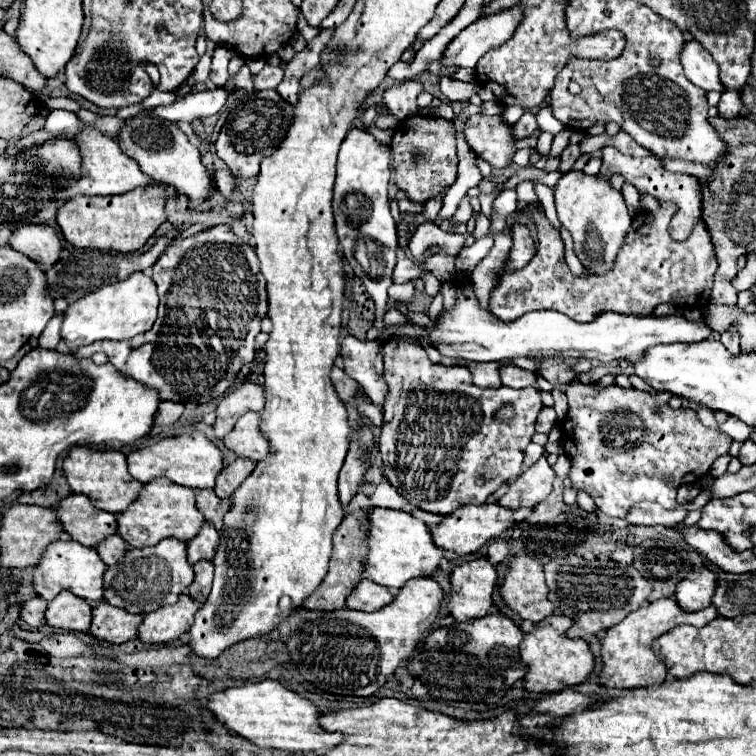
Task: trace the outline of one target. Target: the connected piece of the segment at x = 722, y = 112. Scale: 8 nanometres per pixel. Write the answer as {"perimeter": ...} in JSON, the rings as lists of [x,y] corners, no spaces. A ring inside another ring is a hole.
{"perimeter":[[[725,90],[721,100],[719,100],[719,116],[723,118],[735,118],[739,116],[739,110],[741,110],[741,100],[739,100],[739,94],[733,92],[733,90]]]}

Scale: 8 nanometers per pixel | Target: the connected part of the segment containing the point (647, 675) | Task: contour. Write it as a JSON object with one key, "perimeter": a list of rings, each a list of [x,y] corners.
{"perimeter":[[[661,598],[657,602],[641,606],[639,610],[631,612],[627,618],[623,618],[619,624],[607,628],[605,636],[599,640],[601,642],[601,660],[603,660],[599,684],[605,688],[639,688],[639,686],[651,686],[651,684],[665,682],[665,676],[667,676],[665,664],[653,654],[651,642],[675,626],[691,624],[695,628],[703,628],[713,618],[717,618],[717,610],[713,610],[713,606],[699,610],[699,612],[683,612],[683,610],[679,610],[679,606],[673,598]]]}

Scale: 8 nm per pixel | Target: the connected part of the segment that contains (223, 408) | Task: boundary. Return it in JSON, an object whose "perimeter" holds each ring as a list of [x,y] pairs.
{"perimeter":[[[245,382],[241,388],[235,392],[227,394],[221,398],[217,406],[217,418],[215,418],[215,438],[223,440],[225,434],[231,432],[235,422],[241,418],[245,412],[261,412],[265,406],[263,398],[263,388],[259,384]]]}

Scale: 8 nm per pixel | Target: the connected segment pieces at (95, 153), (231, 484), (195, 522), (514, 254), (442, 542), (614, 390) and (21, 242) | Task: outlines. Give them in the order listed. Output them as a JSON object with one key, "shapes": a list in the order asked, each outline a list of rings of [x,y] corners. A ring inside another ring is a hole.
{"shapes":[[[[85,126],[73,138],[73,142],[79,146],[79,152],[81,152],[81,174],[77,180],[71,178],[71,182],[61,186],[53,194],[55,200],[69,200],[77,194],[85,194],[85,196],[109,196],[111,194],[113,196],[113,194],[125,194],[137,186],[151,184],[147,174],[141,174],[141,168],[137,166],[137,162],[133,162],[131,158],[125,158],[125,154],[121,154],[121,148],[117,148],[117,142],[101,134],[93,126]]],[[[237,458],[231,464],[227,464],[219,476],[217,476],[217,484],[215,484],[215,494],[219,498],[229,498],[239,486],[241,482],[253,472],[253,462],[249,462],[247,458]]],[[[155,478],[147,484],[143,484],[141,494],[137,496],[137,502],[133,502],[129,508],[125,508],[123,512],[117,514],[117,534],[131,546],[131,548],[145,548],[145,546],[155,546],[157,542],[161,542],[163,538],[177,538],[187,542],[189,538],[193,538],[197,534],[197,530],[203,526],[205,518],[201,518],[201,512],[197,510],[195,502],[195,492],[191,488],[185,486],[175,486],[173,482],[169,482],[167,478]]],[[[515,224],[513,226],[513,230],[511,230],[511,236],[513,236],[513,248],[511,248],[511,252],[509,252],[509,256],[507,256],[507,262],[505,262],[505,266],[501,268],[501,272],[505,272],[505,270],[517,270],[517,268],[521,268],[521,266],[525,266],[531,258],[533,258],[533,254],[535,254],[535,250],[533,252],[529,252],[529,244],[531,244],[531,236],[529,236],[531,232],[523,226],[523,224]]],[[[481,504],[481,506],[461,506],[453,510],[449,516],[445,516],[437,526],[431,526],[429,530],[431,530],[435,546],[447,552],[455,552],[459,556],[467,556],[477,552],[487,542],[499,538],[513,524],[515,524],[513,510],[505,510],[503,506],[495,506],[495,504]]],[[[581,382],[569,384],[565,394],[569,412],[561,422],[561,438],[571,460],[571,484],[587,492],[607,516],[623,518],[641,500],[675,508],[677,488],[689,478],[693,480],[693,474],[707,476],[711,464],[729,452],[731,438],[705,428],[693,410],[669,408],[671,394],[649,394],[621,386],[597,390]]],[[[27,224],[13,232],[9,244],[33,258],[41,268],[51,268],[61,254],[61,240],[51,226]]]]}

